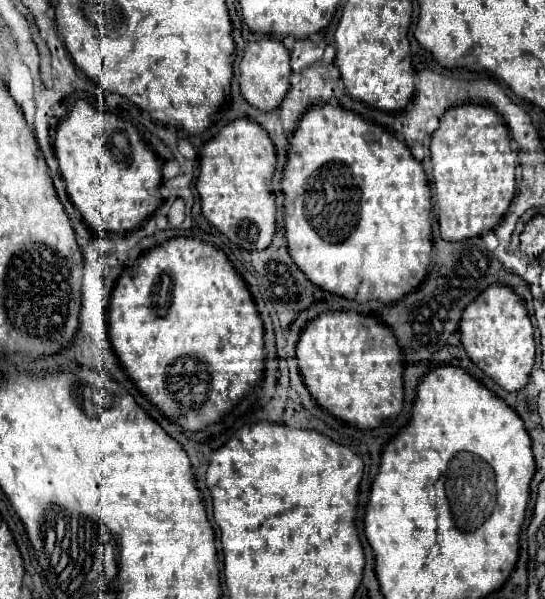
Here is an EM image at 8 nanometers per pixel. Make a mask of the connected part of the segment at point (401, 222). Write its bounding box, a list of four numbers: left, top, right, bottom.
[281,103,431,303]

